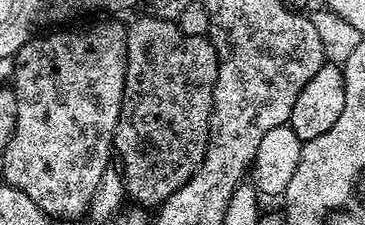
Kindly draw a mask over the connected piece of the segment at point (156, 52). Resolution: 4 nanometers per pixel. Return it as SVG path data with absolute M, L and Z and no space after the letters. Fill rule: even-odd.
M157 16L150 18L140 18L136 23L128 26L128 39L126 40L126 76L124 77L124 95L122 96L122 108L120 109L120 119L116 125L116 135L112 137L112 149L118 161L121 176L124 178L124 193L129 199L133 198L140 206L160 207L166 199L174 196L190 176L202 164L206 144L208 143L208 129L212 119L212 105L214 104L214 84L218 80L218 56L212 43L212 39L207 36L186 36L186 32L179 30L177 23L167 22Z

